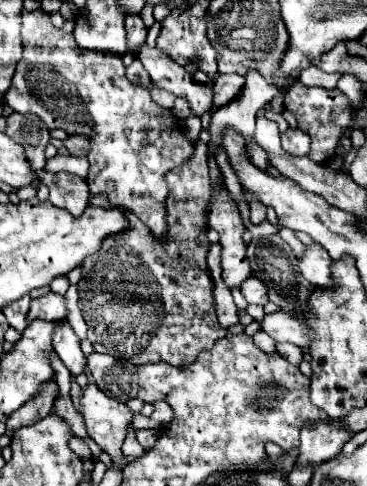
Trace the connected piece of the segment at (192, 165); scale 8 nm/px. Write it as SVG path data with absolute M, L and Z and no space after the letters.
M197 141L195 153L191 161L181 165L179 169L171 169L165 177L169 185L169 195L166 199L167 207L167 235L165 239L153 237L141 221L135 219L129 231L121 233L119 237L107 239L101 251L89 255L83 263L83 277L79 281L79 307L83 311L85 323L89 327L87 339L91 341L97 353L107 353L133 365L157 363L165 361L169 365L189 365L193 353L197 357L199 351L211 349L217 339L227 335L215 315L215 299L213 299L213 281L207 269L207 203L211 195L211 179L207 167L207 143Z

